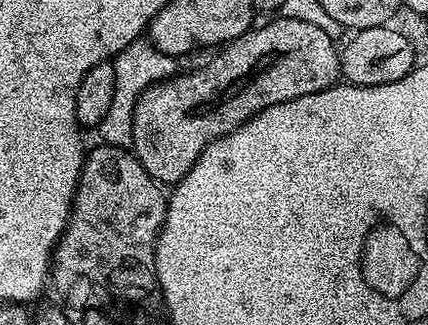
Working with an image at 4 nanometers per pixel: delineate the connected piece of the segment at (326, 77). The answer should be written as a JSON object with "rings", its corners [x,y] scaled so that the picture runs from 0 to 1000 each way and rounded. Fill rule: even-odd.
{"rings":[[[657,49],[633,55],[640,55],[633,68],[614,80],[596,77],[551,123],[530,129],[484,203],[446,228],[409,225],[404,237],[346,268],[318,308],[308,369],[308,471],[346,542],[374,566],[414,566],[444,526],[449,505],[458,505],[477,452],[495,443],[495,431],[561,394],[561,382],[617,332],[636,332],[636,320],[664,320],[664,308],[692,308],[692,295],[720,295],[729,283],[762,277],[792,249],[794,154],[766,98],[738,86],[738,74],[720,74],[720,62]]]}

